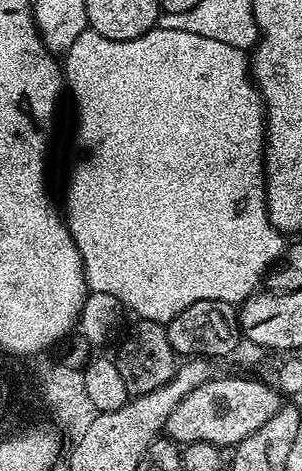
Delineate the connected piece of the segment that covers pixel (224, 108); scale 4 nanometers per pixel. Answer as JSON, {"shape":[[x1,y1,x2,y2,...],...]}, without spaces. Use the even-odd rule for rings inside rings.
{"shape":[[88,27,78,35,77,42,69,46,61,67,69,89,69,100,71,96,75,103,75,165,67,180,65,219,69,234,81,254,88,289,113,294,128,313,136,312,139,320,151,320,164,326,177,318,185,306,193,306,193,302,216,300,239,306,254,296,269,269,284,255,285,236,271,225,267,213,265,109,259,90,251,79,248,53,237,46,188,31,154,27,132,40,110,40]]}

